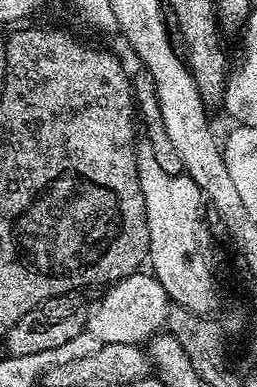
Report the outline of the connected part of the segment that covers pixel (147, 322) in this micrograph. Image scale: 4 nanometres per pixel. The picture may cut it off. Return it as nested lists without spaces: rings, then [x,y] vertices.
[[[135,273],[124,277],[119,283],[111,283],[101,292],[95,303],[89,304],[86,313],[86,330],[96,337],[96,341],[107,343],[108,345],[146,345],[149,344],[150,338],[159,334],[166,327],[166,318],[172,306],[169,297],[166,296],[164,285],[154,278],[153,274]]]

